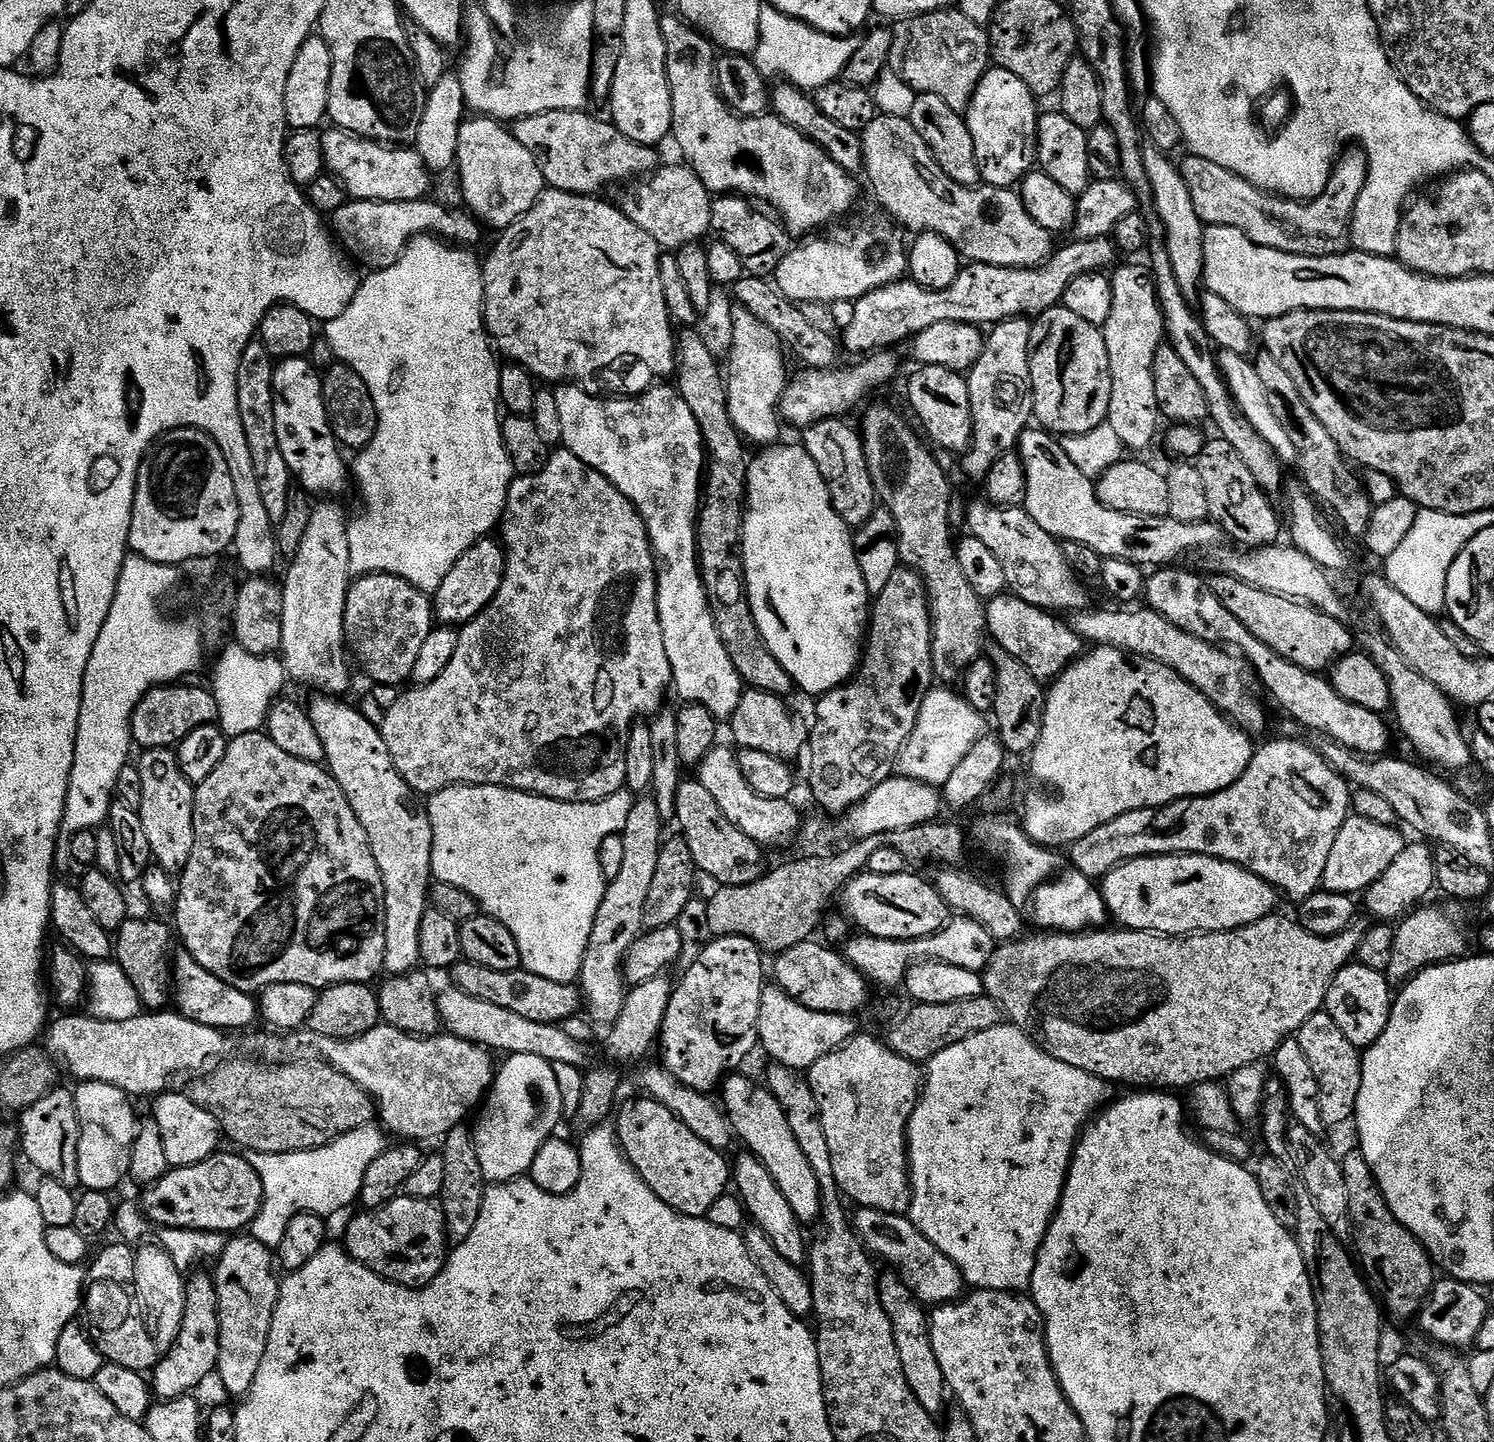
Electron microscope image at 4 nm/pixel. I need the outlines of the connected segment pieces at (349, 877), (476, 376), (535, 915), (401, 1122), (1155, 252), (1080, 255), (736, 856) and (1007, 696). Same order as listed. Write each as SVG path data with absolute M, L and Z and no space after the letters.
M263 731L251 732L250 734L233 736L229 739L222 762L218 762L218 766L210 774L210 778L206 778L206 782L195 785L195 789L194 850L190 853L190 862L186 862L183 872L179 873L176 899L174 901L174 909L176 908L174 932L178 937L179 943L180 940L184 943L181 944L183 951L189 952L194 958L194 962L198 962L198 966L202 966L206 970L210 970L210 974L222 978L222 982L226 982L230 986L234 986L238 990L249 994L259 994L266 986L274 986L278 982L298 982L302 986L310 986L317 990L330 988L333 984L371 985L373 983L372 979L378 974L381 975L384 966L384 955L386 954L386 898L384 897L384 887L382 886L382 870L378 870L378 862L374 862L374 850L370 850L370 838L366 838L366 830L362 830L362 822L358 822L358 814L354 814L346 794L342 794L342 786L338 786L338 782L334 779L331 772L328 771L327 767L320 764L311 764L302 758L294 758L294 754L286 754L286 750L281 750Z
M431 234L413 236L403 254L394 262L394 266L381 268L365 275L360 289L354 294L350 306L338 314L338 318L327 321L328 344L332 347L335 359L360 375L362 382L370 390L370 398L376 407L376 433L369 444L359 453L354 468L354 484L360 487L360 496L364 499L364 513L348 526L350 538L350 570L353 577L369 576L375 572L401 576L410 586L418 590L435 594L442 586L442 578L454 570L454 562L470 550L479 540L485 539L488 532L497 527L504 514L508 491L514 479L512 463L504 449L502 438L502 405L500 402L500 370L497 353L490 343L488 330L484 326L484 277L482 264L471 256L469 249L445 242Z
M455 784L449 788L443 788L440 792L431 793L426 811L430 818L430 826L434 834L432 843L432 875L437 881L447 886L456 887L465 891L476 900L477 909L483 915L494 918L514 934L514 942L518 942L518 954L520 955L520 968L523 971L534 974L538 978L550 978L550 982L573 983L580 975L582 958L586 954L586 946L590 942L590 930L594 930L594 918L598 914L598 906L602 906L602 898L606 881L602 867L599 866L599 847L602 846L604 836L614 835L624 831L626 818L630 814L634 803L633 793L621 790L610 798L599 800L593 804L571 804L561 800L551 800L545 796L535 796L529 792L519 792L513 788L502 786L490 786L489 784Z
M383 1022L370 1029L366 1034L355 1036L349 1040L335 1040L326 1038L317 1032L297 1030L291 1034L268 1034L256 1040L256 1048L260 1052L269 1052L272 1058L319 1058L332 1068L337 1068L346 1078L350 1078L366 1094L375 1101L378 1120L389 1133L396 1138L403 1138L408 1142L425 1142L447 1136L459 1124L469 1118L471 1108L479 1109L482 1101L487 1097L494 1079L493 1057L489 1049L478 1044L471 1044L451 1034L437 1034L435 1036L411 1036L394 1026Z
M1156 238L1151 241L1151 252L1150 271L1152 277L1156 279L1156 293L1164 319L1166 342L1181 356L1182 362L1186 362L1186 367L1191 370L1194 378L1198 378L1198 383L1202 385L1202 394L1206 394L1208 420L1211 423L1216 423L1216 428L1220 431L1217 432L1219 439L1230 442L1230 446L1234 446L1234 450L1238 450L1242 462L1246 462L1250 474L1254 474L1254 482L1258 482L1262 491L1275 494L1280 488L1280 483L1284 480L1285 465L1281 463L1274 450L1262 438L1262 434L1258 434L1258 430L1254 430L1254 426L1250 426L1250 422L1236 407L1236 402L1232 399L1228 389L1228 381L1220 373L1218 356L1214 351L1212 339L1206 334L1204 322L1197 309L1186 298L1186 294L1182 294L1182 286L1178 286L1178 278L1174 278L1174 266L1170 266L1170 254L1166 254L1163 239Z
M1107 236L1073 239L1071 243L1065 248L1057 247L1048 261L1036 268L1003 268L969 263L961 267L958 278L954 278L946 290L935 292L918 286L918 282L910 278L870 290L870 294L851 305L852 317L849 320L847 317L842 328L843 347L845 344L852 352L871 354L877 350L895 349L895 344L903 340L911 341L922 330L938 326L938 322L995 326L1003 320L1038 317L1063 301L1066 289L1074 278L1091 272L1104 272L1117 263L1116 241Z
M696 778L685 779L681 783L676 798L675 823L680 824L679 835L684 837L686 846L690 846L690 854L697 869L703 875L705 872L710 879L717 880L717 885L742 886L759 880L764 875L765 849L727 820L714 802L713 795Z
M994 642L989 643L986 648L986 657L996 671L996 693L994 694L993 708L991 715L996 716L996 728L998 739L1004 745L1005 753L1016 756L1031 753L1032 748L1040 741L1042 734L1042 722L1046 715L1046 688L1041 681L1034 678L1034 674L1030 674L1030 670L1026 670L1026 666L1022 666L1022 662L1018 662L1018 658L1014 658L1014 654L1006 654L1006 650L1002 650L1002 646L998 646Z

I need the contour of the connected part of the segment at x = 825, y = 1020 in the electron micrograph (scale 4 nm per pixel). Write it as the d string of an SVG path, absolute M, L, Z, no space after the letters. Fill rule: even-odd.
M775 986L765 987L762 994L762 1006L758 1010L758 1030L760 1031L759 1047L764 1048L764 1052L769 1057L769 1061L781 1064L787 1068L797 1070L807 1070L818 1062L818 1058L826 1058L834 1050L838 1050L854 1034L853 1017L842 1014L826 1014L825 1012L815 1012L790 998L782 989Z

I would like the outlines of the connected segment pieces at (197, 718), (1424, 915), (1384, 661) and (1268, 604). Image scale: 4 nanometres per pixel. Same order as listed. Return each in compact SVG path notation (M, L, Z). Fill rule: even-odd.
M157 686L151 688L138 702L132 715L132 738L141 749L179 746L186 738L186 734L219 721L218 702L212 697L211 691L207 687L180 687Z
M1428 906L1411 909L1395 925L1394 950L1390 954L1390 966L1386 973L1388 983L1393 986L1403 986L1422 970L1461 959L1469 951L1468 936L1464 933L1468 928L1468 922L1464 917L1456 917L1444 908L1424 907Z
M1376 628L1368 630L1361 638L1359 635L1358 640L1359 643L1360 640L1362 642L1363 651L1387 676L1392 702L1390 712L1391 715L1396 715L1395 727L1398 732L1400 727L1401 734L1412 743L1413 750L1417 752L1415 755L1425 756L1420 758L1429 765L1441 764L1444 768L1467 769L1464 767L1473 763L1470 740L1466 732L1464 736L1463 730L1460 729L1460 720L1456 717L1457 709L1453 701L1444 695L1441 688L1434 686L1434 682L1422 678L1422 674L1415 672L1383 631Z
M1215 574L1207 577L1210 590L1258 638L1258 642L1266 642L1270 650L1282 654L1294 666L1302 666L1302 670L1323 673L1331 669L1332 665L1342 656L1347 656L1354 648L1354 634L1343 623L1343 619L1320 612L1309 604L1303 604L1301 600L1282 598L1278 594L1270 594L1258 586L1250 586L1238 578L1227 574ZM1353 640L1353 644L1352 644Z

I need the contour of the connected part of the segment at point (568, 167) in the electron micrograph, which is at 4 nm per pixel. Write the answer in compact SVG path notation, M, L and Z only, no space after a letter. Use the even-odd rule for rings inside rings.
M587 111L543 112L511 125L514 138L518 138L530 154L534 154L548 188L573 192L576 196L590 196L599 193L599 188L607 184L616 184L619 180L631 181L656 171L657 149L653 145L630 142L630 138L619 132L615 124L588 115Z

